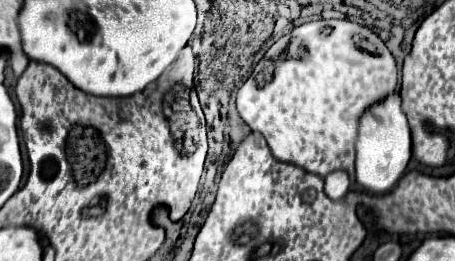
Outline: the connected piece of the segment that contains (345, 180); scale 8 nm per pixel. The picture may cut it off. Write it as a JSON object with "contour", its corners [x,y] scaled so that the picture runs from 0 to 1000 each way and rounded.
{"contour":[[[732,655],[714,678],[714,739],[723,762],[732,770],[749,770],[763,755],[767,739],[767,670],[758,655]]]}

